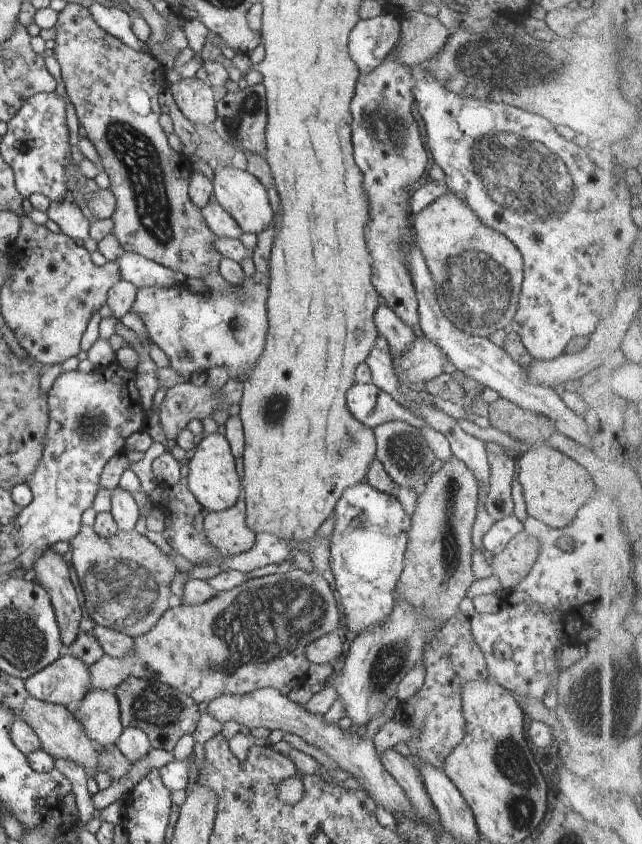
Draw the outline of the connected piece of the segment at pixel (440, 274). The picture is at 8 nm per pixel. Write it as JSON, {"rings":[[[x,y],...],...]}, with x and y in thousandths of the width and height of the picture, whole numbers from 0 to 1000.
{"rings":[[[701,226],[660,245],[643,259],[645,289],[657,297],[667,318],[673,320],[681,354],[692,372],[732,399],[760,399],[780,389],[793,390],[805,368],[815,333],[815,303],[804,290],[780,275],[757,268],[723,238]]]}

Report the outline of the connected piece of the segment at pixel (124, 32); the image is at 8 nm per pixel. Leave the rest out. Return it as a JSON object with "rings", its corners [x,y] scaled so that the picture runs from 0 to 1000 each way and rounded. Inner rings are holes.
{"rings":[[[148,1],[140,7],[139,14],[150,28],[167,40],[184,45],[184,47],[193,50],[196,55],[209,57],[209,59],[234,63],[229,52],[217,47],[206,38],[204,21],[193,11],[187,12],[181,7],[168,9]]]}

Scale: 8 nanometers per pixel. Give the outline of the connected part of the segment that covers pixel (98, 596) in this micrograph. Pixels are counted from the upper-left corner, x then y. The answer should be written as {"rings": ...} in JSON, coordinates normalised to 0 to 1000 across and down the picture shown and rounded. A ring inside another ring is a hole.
{"rings":[[[128,622],[107,643],[111,668],[134,710],[131,727],[137,727],[148,741],[210,755],[231,750],[263,723],[266,690],[277,675],[271,656],[255,656],[210,627],[157,639],[156,633],[146,632],[145,623]]]}

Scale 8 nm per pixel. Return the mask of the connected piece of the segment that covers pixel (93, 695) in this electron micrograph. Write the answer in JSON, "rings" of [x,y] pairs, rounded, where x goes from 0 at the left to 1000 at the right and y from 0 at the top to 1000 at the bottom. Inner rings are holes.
{"rings":[[[165,818],[139,819],[126,833],[111,840],[137,874],[154,885],[179,882],[193,867],[185,831]]]}

